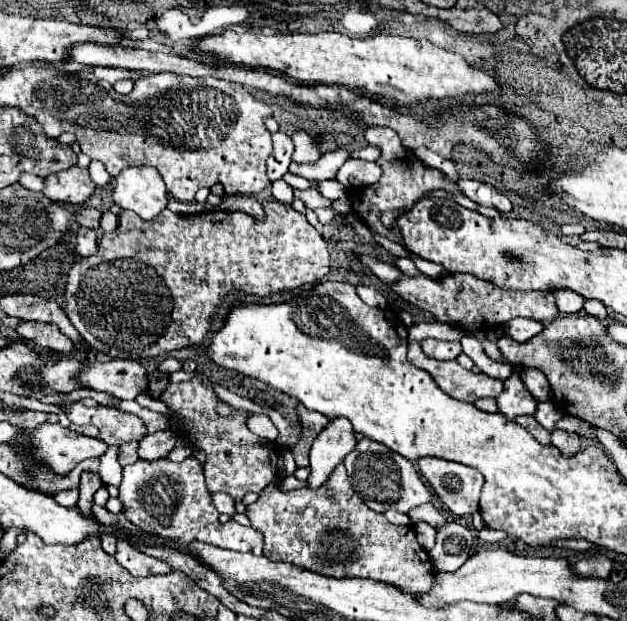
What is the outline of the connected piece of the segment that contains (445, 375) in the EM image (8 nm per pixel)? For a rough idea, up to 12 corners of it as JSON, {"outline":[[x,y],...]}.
{"outline":[[409,342],[407,358],[451,398],[475,402],[503,390],[501,380],[457,360],[425,356]]}

